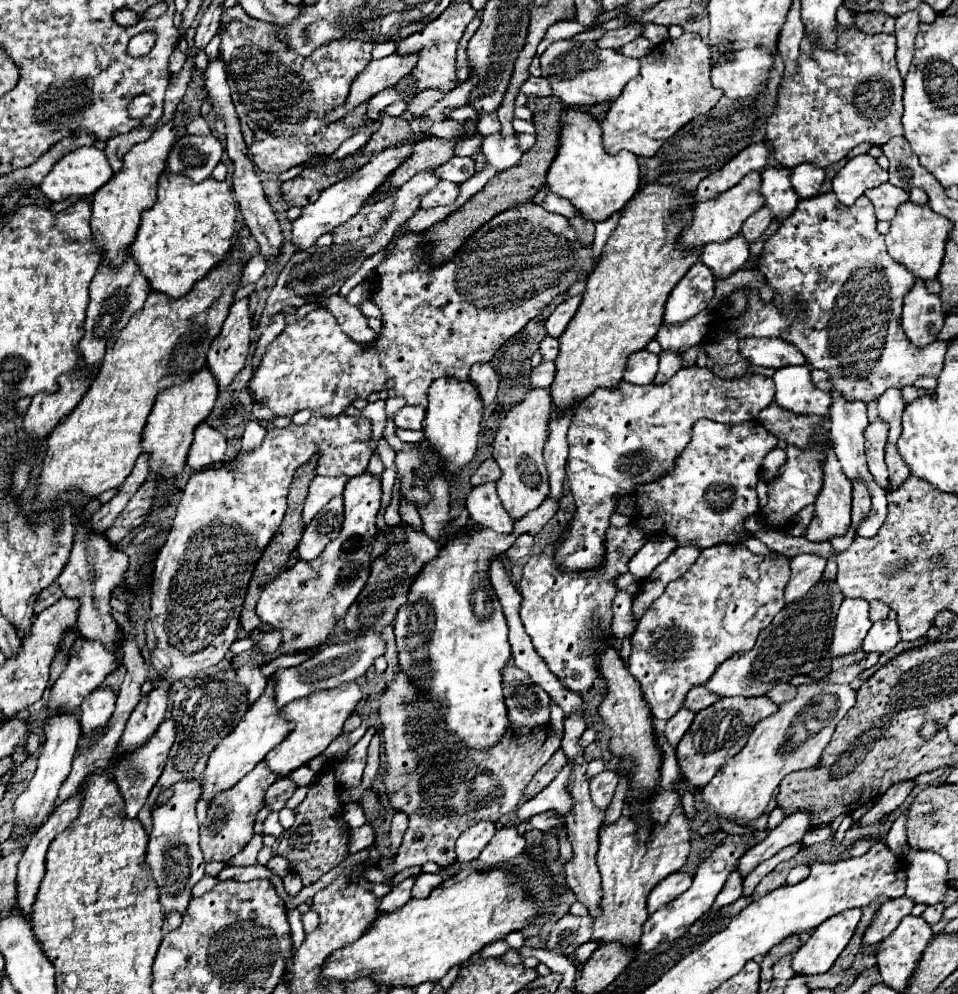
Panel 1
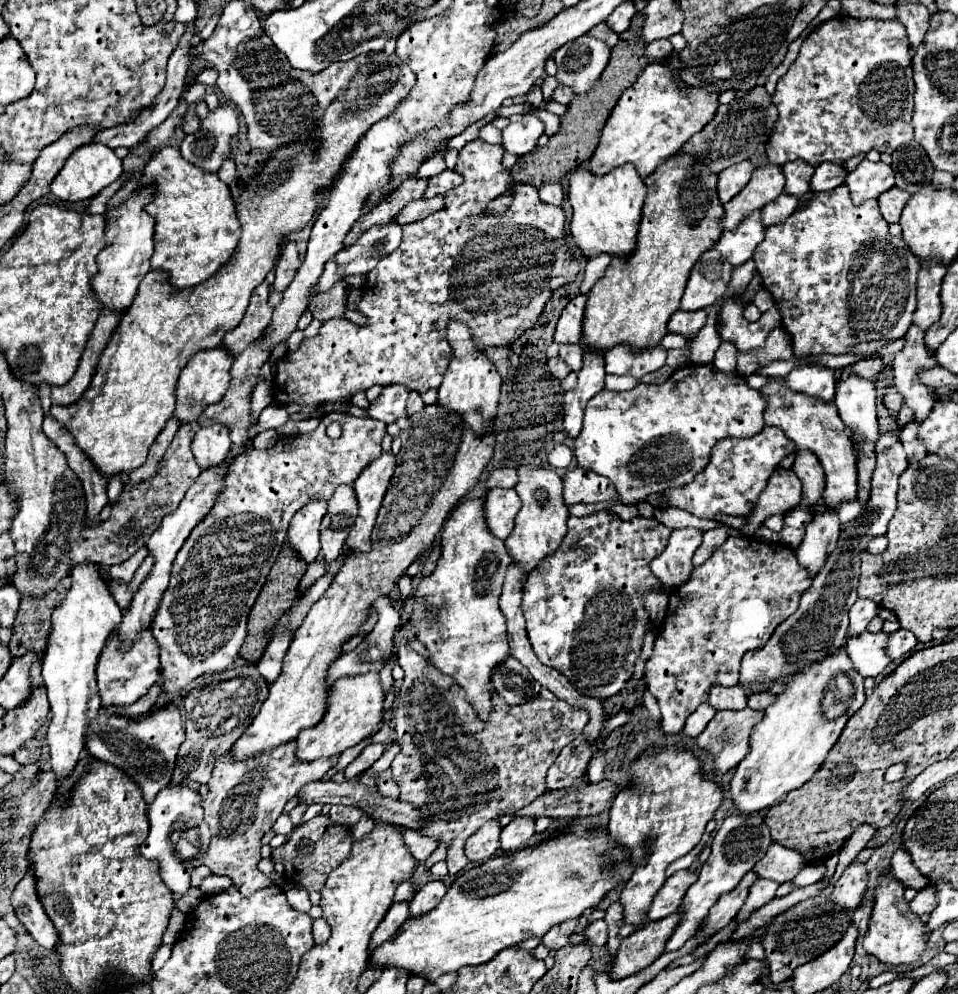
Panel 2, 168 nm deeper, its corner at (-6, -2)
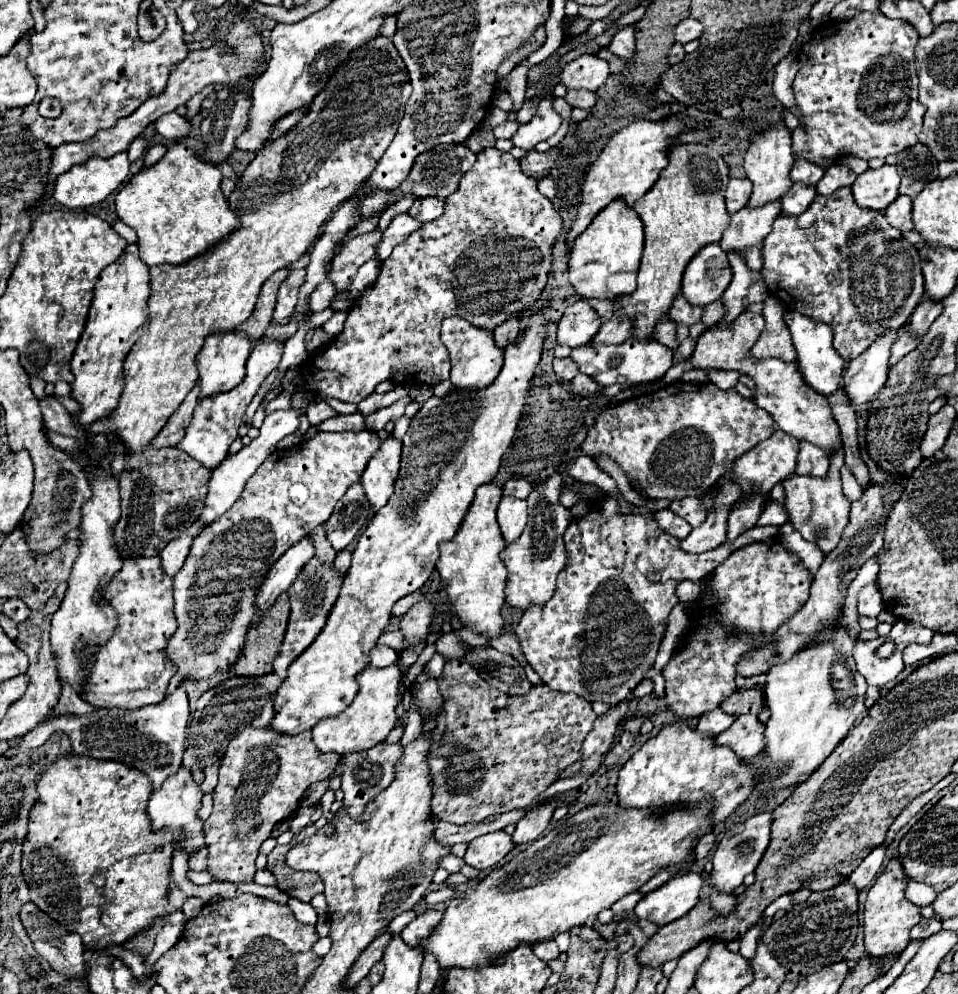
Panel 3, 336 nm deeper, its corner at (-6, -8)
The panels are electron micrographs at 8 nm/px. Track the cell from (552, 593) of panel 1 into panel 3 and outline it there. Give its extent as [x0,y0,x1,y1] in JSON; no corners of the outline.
[516,494,778,704]

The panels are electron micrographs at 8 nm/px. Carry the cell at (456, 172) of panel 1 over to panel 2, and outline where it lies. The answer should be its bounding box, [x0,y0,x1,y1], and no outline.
[424,170,464,196]

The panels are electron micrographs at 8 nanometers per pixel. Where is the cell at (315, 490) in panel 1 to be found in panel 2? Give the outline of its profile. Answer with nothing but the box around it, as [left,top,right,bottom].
[288,498,328,564]

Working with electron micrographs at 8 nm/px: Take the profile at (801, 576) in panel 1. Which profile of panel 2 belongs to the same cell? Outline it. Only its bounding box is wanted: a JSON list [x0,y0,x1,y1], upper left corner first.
[796,510,840,578]

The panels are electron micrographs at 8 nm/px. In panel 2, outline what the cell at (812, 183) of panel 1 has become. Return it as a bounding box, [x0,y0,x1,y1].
[810,162,846,192]

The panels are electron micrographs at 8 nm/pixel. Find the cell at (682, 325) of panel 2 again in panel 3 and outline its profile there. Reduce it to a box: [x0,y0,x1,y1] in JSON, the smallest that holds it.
[670,292,702,326]

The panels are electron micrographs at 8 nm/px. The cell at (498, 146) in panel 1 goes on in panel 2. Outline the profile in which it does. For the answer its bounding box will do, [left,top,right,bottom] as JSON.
[502,114,544,156]

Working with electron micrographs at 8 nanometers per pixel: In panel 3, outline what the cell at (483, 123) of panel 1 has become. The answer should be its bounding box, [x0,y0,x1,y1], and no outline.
[494,122,518,138]

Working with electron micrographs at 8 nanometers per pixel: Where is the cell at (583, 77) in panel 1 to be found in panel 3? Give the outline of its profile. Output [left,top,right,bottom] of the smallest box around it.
[560,54,610,92]

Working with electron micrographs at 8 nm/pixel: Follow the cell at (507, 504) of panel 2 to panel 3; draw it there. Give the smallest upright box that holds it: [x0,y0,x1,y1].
[498,496,528,544]

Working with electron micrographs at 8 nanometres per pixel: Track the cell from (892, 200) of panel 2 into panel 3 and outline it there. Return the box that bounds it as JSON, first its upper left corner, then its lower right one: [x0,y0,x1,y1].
[886,196,914,232]

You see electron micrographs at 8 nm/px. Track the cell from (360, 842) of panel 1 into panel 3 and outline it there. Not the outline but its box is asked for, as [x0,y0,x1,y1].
[342,742,402,816]

